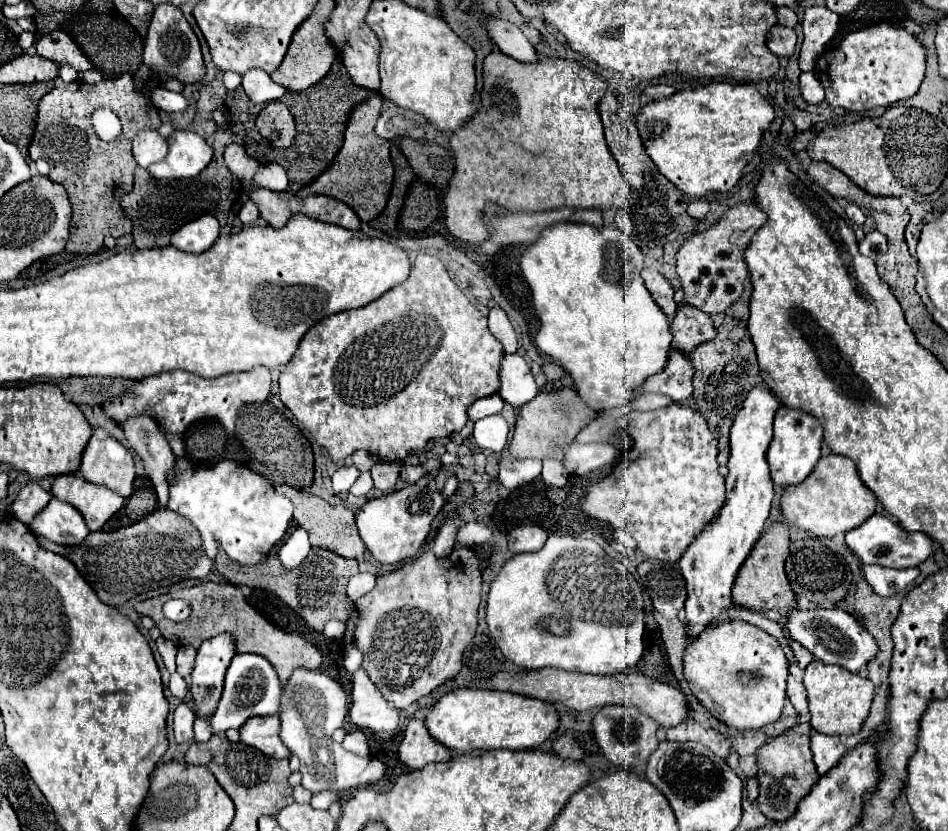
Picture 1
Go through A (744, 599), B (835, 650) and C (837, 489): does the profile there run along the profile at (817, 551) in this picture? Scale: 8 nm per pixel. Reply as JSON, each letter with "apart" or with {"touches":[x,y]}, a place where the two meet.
{"A":{"touches":[785,571]},"B":{"touches":[828,607]},"C":{"touches":[819,537]}}

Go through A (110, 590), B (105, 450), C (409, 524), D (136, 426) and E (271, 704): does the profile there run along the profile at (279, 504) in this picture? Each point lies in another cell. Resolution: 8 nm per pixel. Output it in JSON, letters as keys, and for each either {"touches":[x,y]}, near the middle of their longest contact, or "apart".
{"A":{"touches":[193,526]},"B":"apart","C":"apart","D":{"touches":[168,494]},"E":"apart"}

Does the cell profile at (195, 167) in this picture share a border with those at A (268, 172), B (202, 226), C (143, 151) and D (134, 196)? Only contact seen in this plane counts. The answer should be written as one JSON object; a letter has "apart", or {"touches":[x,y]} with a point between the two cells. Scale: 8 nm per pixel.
{"A":"apart","B":"apart","C":{"touches":[164,156]},"D":{"touches":[184,178]}}

